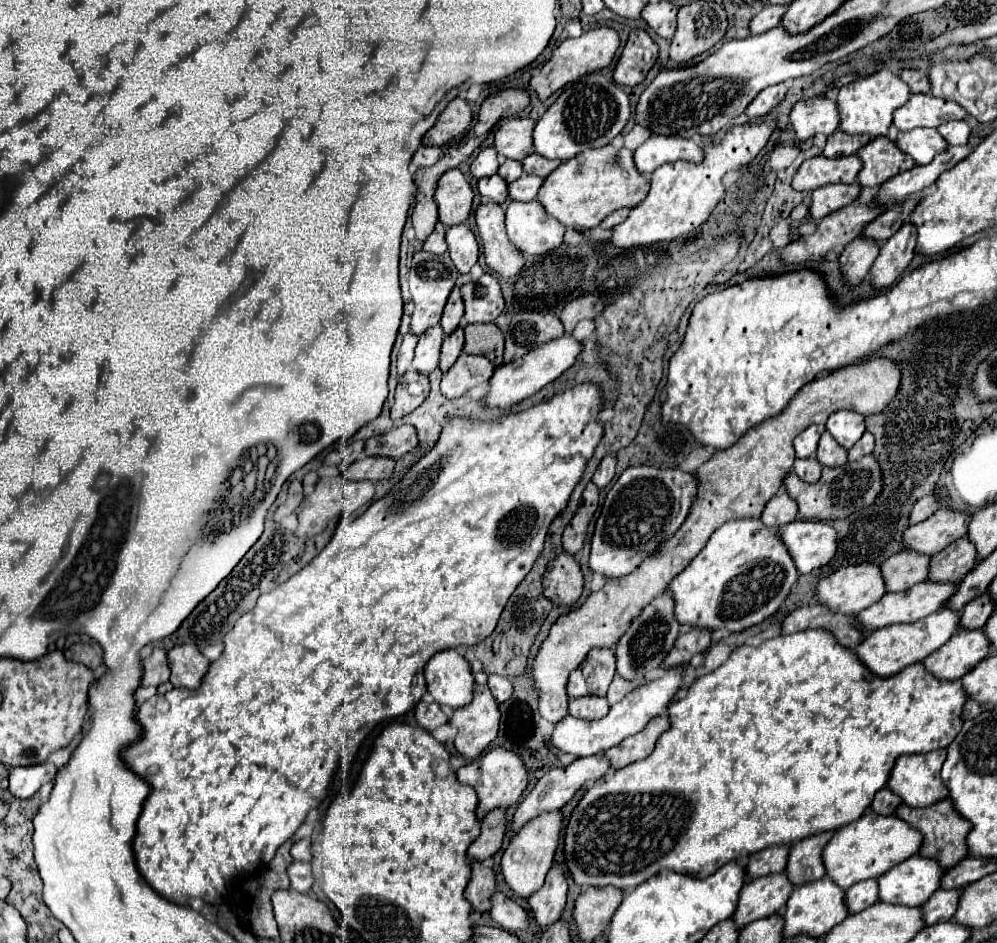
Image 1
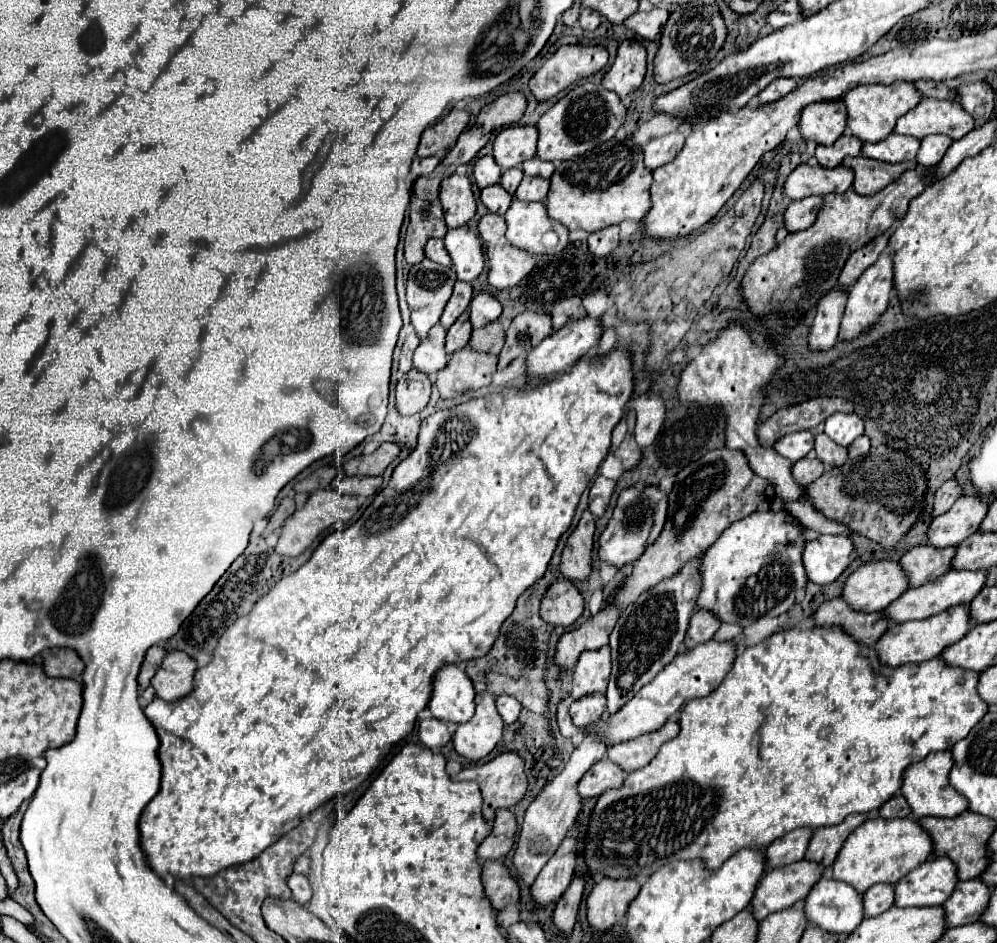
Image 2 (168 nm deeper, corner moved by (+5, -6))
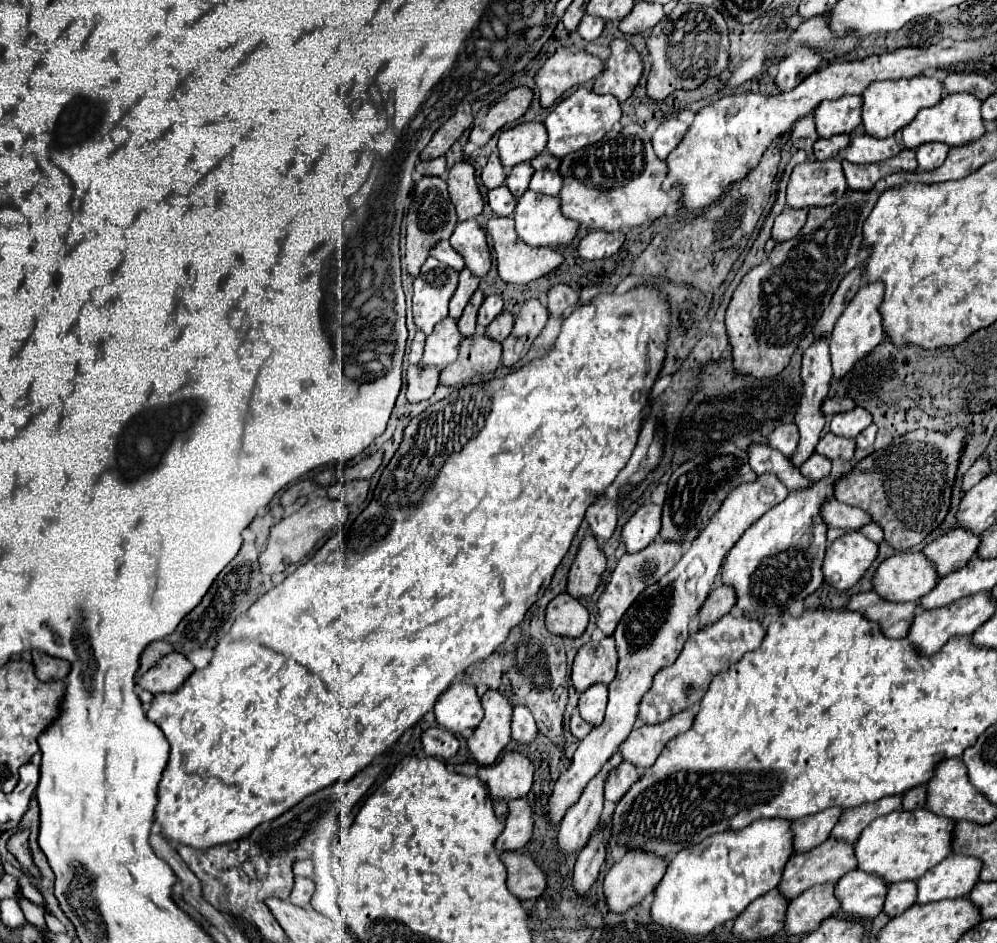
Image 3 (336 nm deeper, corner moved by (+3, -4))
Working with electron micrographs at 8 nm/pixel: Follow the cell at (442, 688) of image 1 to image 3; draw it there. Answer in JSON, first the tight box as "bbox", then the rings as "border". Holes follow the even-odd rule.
{"bbox":[433,681,483,733],"border":[[[455,681],[433,707],[439,725],[451,733],[475,729],[483,719],[483,707],[473,685]]]}

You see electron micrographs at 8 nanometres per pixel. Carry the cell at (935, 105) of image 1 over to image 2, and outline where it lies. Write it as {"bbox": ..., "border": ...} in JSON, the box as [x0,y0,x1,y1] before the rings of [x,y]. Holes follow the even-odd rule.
{"bbox":[895,99,973,139],"border":[[[921,99],[917,107],[897,119],[895,133],[913,135],[917,139],[923,139],[931,133],[943,133],[951,139],[961,139],[973,127],[973,117],[969,117],[969,113],[965,113],[957,101]]]}

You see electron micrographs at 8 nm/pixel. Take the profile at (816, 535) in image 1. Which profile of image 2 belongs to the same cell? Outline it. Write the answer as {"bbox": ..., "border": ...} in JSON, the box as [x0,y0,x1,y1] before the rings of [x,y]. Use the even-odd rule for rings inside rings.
{"bbox":[803,535,853,585],"border":[[[819,535],[815,541],[807,541],[803,565],[809,581],[819,585],[835,581],[849,565],[851,551],[853,545],[845,535]]]}

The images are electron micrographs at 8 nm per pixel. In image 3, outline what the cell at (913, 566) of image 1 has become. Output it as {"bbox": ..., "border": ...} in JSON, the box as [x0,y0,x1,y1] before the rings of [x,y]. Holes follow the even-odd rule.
{"bbox":[923,529,981,577],"border":[[[955,529],[945,533],[941,539],[929,543],[923,553],[935,563],[941,577],[961,569],[977,553],[981,537],[969,529]]]}

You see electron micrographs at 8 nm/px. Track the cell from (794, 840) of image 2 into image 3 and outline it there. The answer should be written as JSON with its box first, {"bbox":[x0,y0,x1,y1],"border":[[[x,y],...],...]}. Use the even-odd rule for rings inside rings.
{"bbox":[793,807,843,851],"border":[[[829,807],[827,811],[819,811],[819,815],[807,815],[793,823],[795,833],[795,851],[809,851],[829,839],[831,829],[839,821],[843,807]]]}

